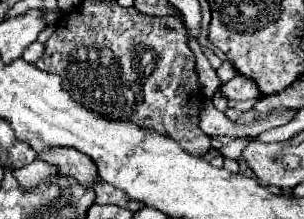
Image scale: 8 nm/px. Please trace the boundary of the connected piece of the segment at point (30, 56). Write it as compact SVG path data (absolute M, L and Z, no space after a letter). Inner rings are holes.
M33 42L23 52L22 58L24 58L26 62L34 63L42 57L43 53L44 45L39 42Z

